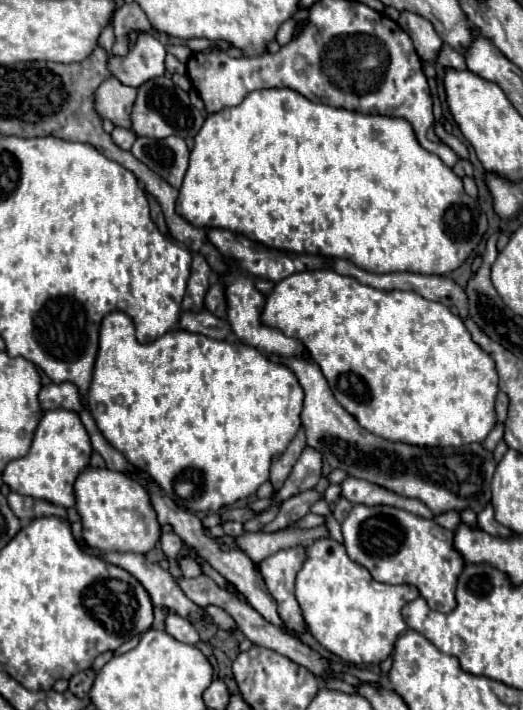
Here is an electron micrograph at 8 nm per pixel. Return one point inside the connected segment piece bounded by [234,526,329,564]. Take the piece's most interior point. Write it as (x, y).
(257, 546)

